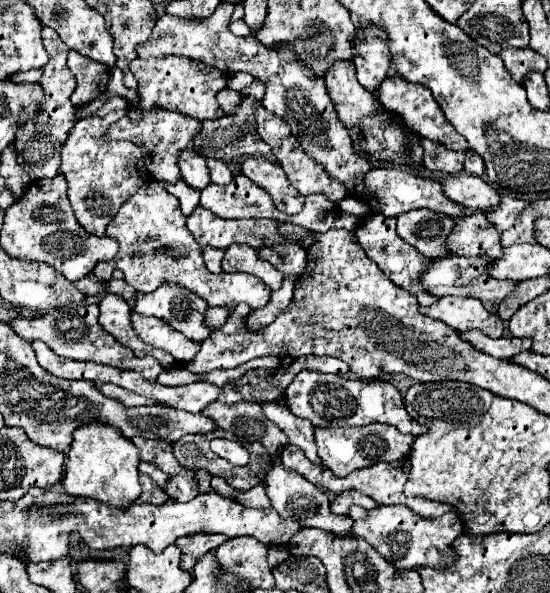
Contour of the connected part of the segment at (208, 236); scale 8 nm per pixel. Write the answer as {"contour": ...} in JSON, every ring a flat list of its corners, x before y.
{"contour":[[198,206,186,222,200,246,228,248,230,244,241,243,258,248,284,242,278,240,276,220,222,220,214,212]]}

